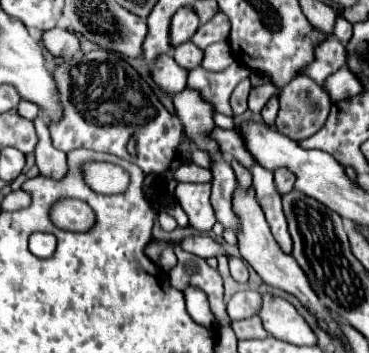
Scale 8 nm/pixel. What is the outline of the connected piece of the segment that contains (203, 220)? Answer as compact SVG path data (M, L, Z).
M178 183L172 197L184 209L196 231L210 231L216 223L210 205L210 183Z

